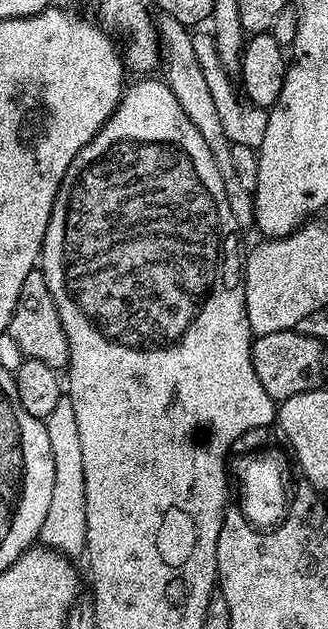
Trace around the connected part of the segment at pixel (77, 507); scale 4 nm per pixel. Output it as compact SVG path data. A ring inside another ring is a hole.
M61 400L50 412L48 418L43 419L42 425L46 428L48 437L48 451L54 456L54 493L48 497L46 520L40 522L39 541L50 550L56 550L64 557L73 560L79 559L86 550L86 480L82 468L82 439L78 437L78 419L74 417L74 408L71 402Z

